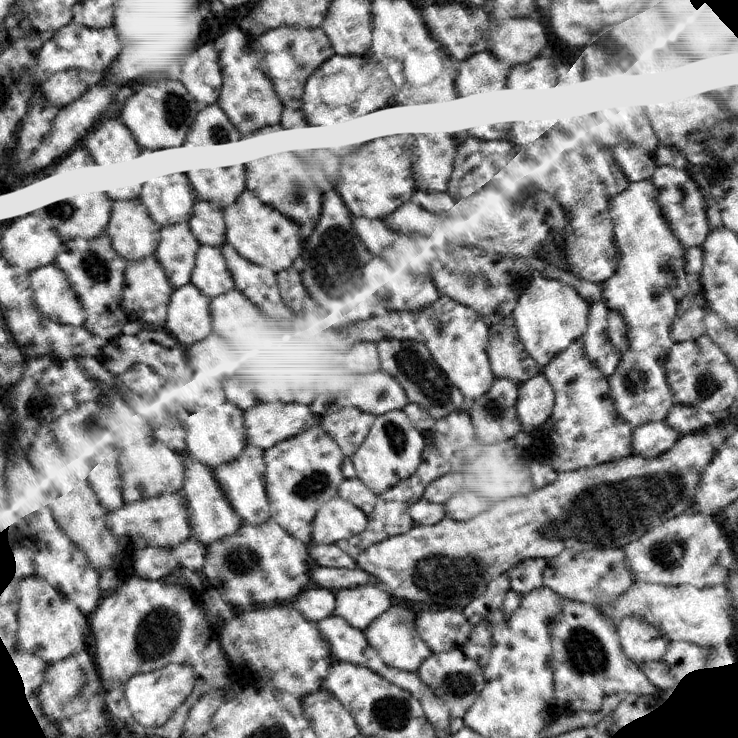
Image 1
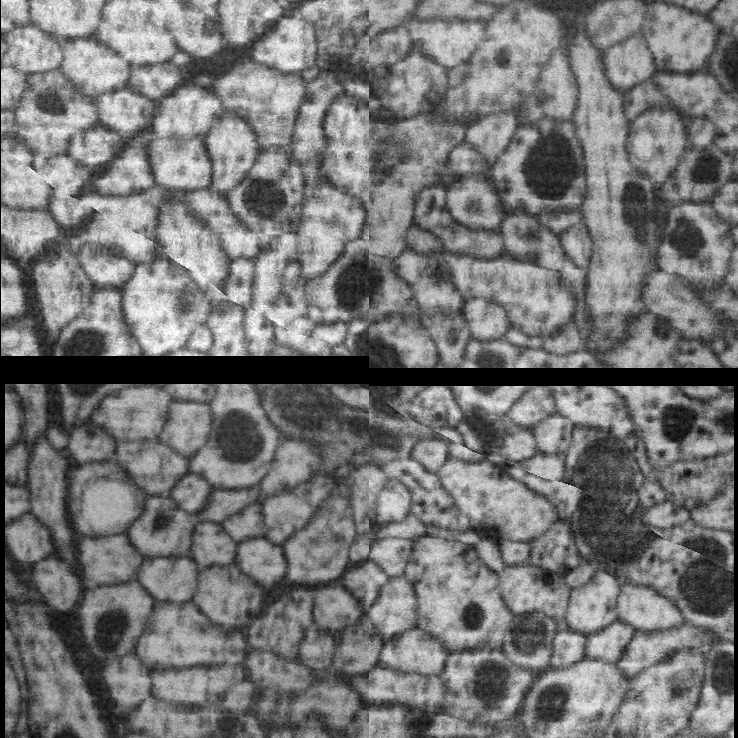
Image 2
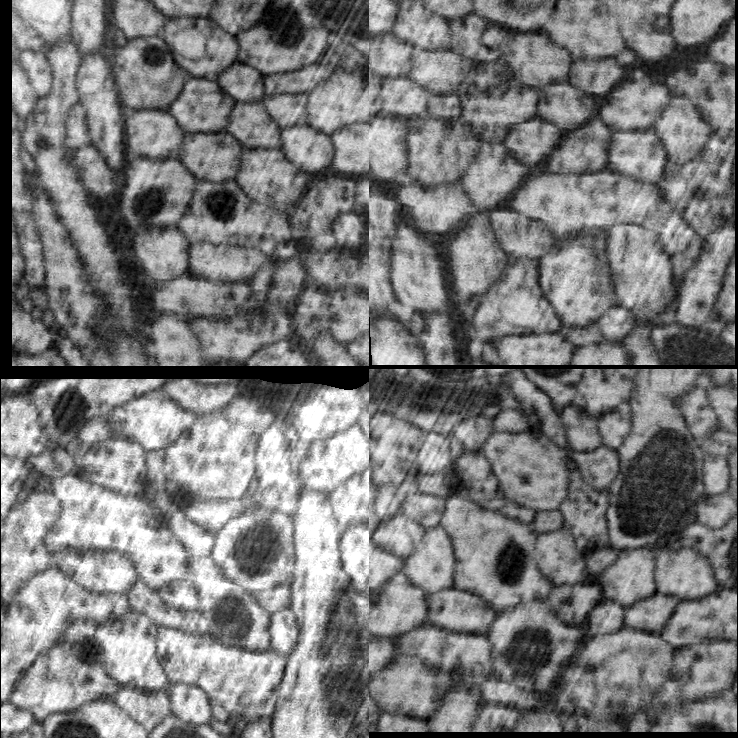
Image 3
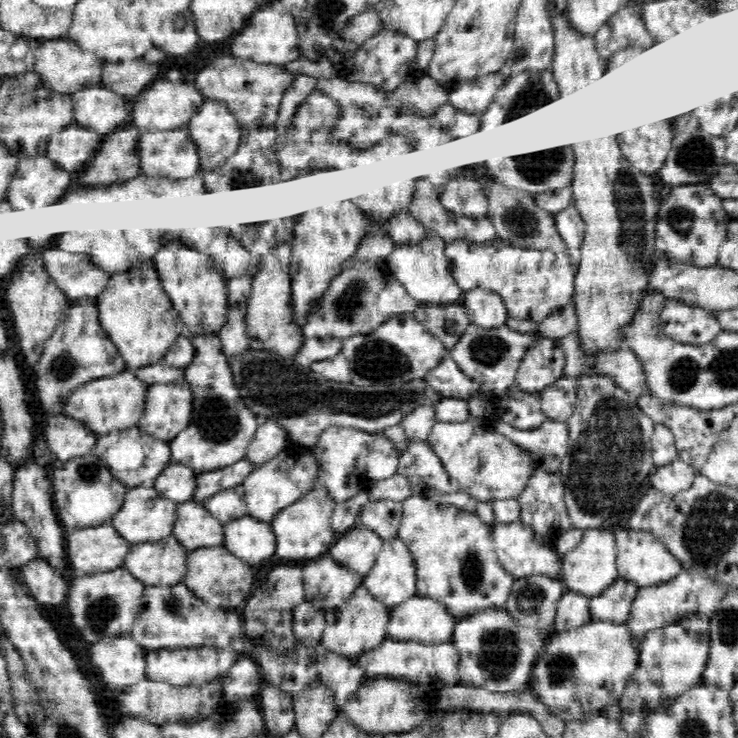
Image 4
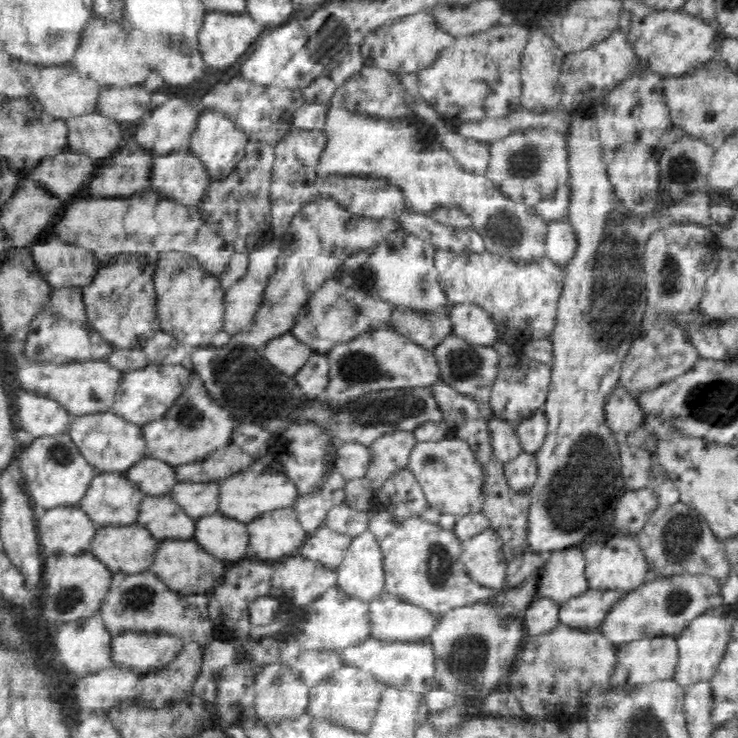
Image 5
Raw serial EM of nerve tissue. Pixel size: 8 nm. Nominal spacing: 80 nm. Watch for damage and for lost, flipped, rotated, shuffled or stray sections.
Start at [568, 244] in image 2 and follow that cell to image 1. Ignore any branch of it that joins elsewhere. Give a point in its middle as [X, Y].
[653, 439]

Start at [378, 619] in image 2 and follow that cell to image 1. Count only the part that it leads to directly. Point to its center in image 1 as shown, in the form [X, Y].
[268, 424]

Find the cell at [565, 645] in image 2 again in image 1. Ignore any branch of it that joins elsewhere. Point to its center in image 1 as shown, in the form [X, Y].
[315, 605]

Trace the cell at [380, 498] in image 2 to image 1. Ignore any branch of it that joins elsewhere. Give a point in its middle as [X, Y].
[362, 359]

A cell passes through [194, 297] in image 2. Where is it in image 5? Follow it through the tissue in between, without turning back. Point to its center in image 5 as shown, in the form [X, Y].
[121, 303]

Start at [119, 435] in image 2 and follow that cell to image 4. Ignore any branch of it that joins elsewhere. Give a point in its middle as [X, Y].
[116, 404]

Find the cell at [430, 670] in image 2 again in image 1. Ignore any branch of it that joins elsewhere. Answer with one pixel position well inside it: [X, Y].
[242, 483]

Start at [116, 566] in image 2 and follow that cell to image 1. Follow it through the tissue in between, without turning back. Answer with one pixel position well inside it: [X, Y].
[110, 145]

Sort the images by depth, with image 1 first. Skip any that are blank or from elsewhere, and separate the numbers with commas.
1, 5, 3, 4, 2

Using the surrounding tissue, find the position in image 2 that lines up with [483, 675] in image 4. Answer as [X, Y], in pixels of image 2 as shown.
[478, 702]

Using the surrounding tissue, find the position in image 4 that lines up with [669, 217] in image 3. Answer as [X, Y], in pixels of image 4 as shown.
[223, 237]

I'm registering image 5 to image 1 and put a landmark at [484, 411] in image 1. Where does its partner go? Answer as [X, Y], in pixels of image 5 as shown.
[460, 371]

